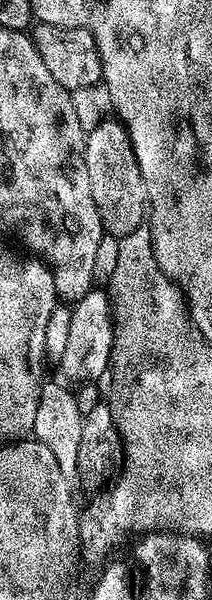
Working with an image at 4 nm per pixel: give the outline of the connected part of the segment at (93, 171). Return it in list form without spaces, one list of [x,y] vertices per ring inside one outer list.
[[[111,116],[89,127],[84,164],[88,168],[92,200],[96,200],[96,212],[100,212],[103,231],[119,239],[128,236],[128,232],[136,232],[148,218],[148,184],[144,182],[144,172],[140,170],[126,125],[117,117]]]

